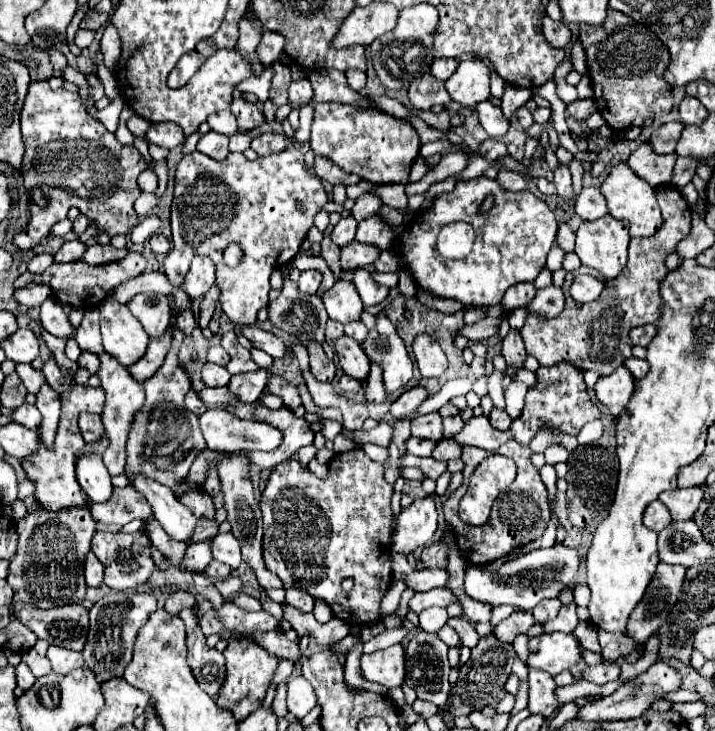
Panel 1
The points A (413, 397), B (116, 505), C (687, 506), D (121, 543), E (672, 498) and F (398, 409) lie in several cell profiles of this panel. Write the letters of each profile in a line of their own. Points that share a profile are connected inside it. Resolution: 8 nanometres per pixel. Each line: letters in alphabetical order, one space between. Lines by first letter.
A F
B
C E
D

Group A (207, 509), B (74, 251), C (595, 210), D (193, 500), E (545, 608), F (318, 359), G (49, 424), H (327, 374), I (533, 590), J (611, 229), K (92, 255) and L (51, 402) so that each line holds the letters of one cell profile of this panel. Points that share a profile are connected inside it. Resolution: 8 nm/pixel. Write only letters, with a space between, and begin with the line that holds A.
A D
B
C
E
F H
G L
I
J
K

